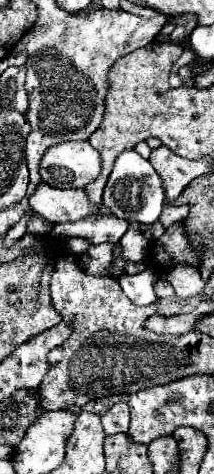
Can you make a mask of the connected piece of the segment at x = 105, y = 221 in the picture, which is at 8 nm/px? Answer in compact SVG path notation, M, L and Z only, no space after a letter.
M100 214L100 216L88 216L76 222L68 222L68 224L56 224L52 234L80 236L88 240L90 244L102 244L102 242L116 244L124 236L126 230L128 230L128 222L112 214Z

